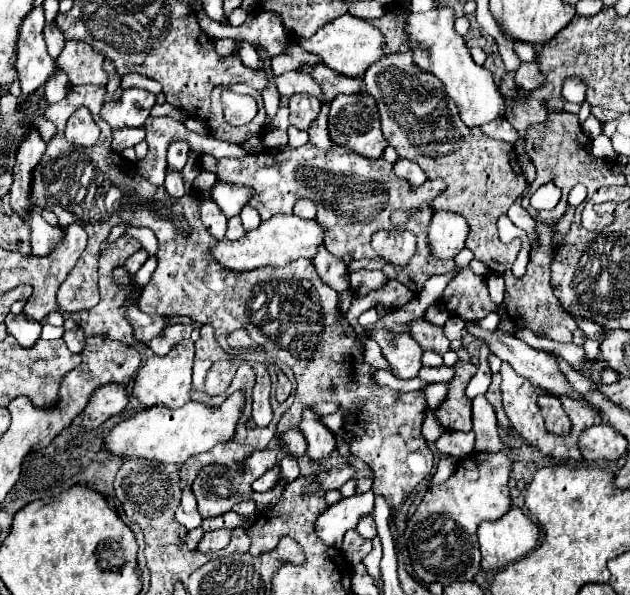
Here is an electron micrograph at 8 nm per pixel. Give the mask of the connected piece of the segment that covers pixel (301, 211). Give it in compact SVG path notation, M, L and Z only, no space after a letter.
M300 199L300 201L294 205L294 215L302 217L302 219L314 219L314 217L316 217L316 207L314 207L312 201Z

